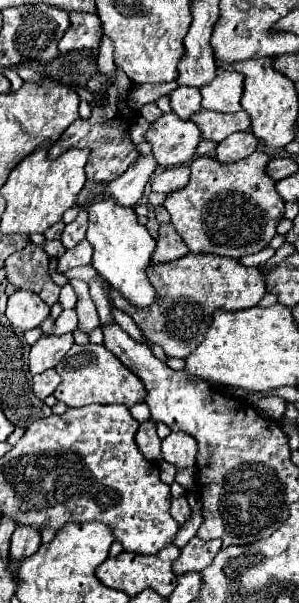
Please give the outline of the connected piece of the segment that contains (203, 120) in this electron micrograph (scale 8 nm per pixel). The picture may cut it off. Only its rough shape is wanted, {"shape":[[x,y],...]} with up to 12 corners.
{"shape":[[200,109],[190,121],[204,139],[220,143],[250,129],[244,111],[226,115]]}

